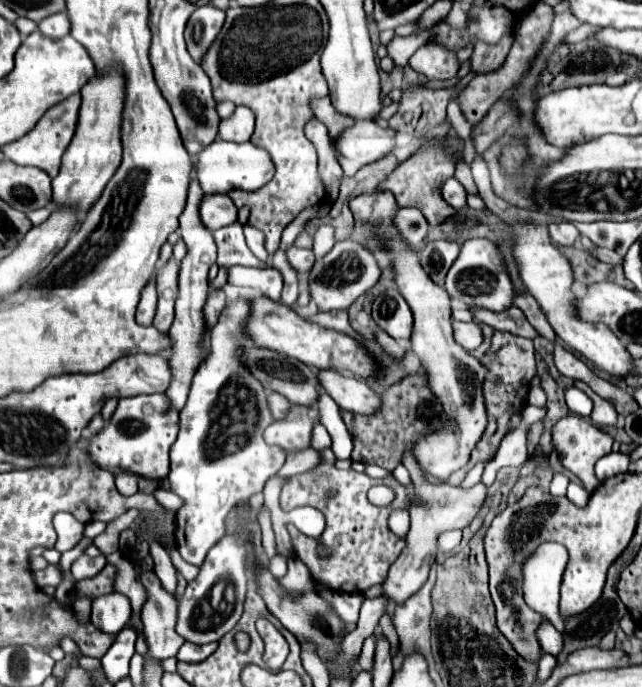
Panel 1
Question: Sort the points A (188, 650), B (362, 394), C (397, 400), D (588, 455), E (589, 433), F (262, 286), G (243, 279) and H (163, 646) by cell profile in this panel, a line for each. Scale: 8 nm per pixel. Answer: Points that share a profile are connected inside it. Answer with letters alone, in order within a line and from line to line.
A
B
C
D E
F G
H

